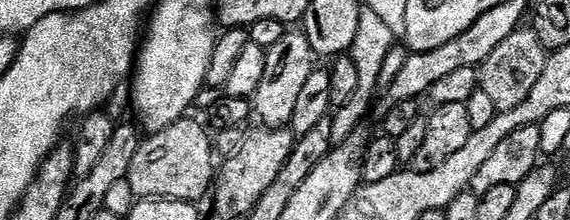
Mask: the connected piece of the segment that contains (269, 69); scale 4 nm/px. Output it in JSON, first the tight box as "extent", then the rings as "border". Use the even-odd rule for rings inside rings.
{"extent":[252,29,316,128],"border":[[[290,29],[285,35],[266,49],[264,61],[264,77],[260,81],[260,89],[252,96],[252,111],[263,128],[289,127],[292,113],[296,113],[296,100],[308,82],[308,77],[316,70],[316,54],[309,39],[302,29]]]}

